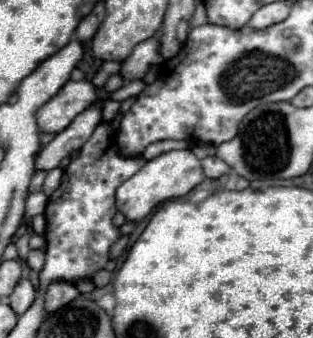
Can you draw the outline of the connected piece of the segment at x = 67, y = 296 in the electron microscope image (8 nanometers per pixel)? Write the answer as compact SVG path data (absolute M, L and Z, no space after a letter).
M54 280L50 282L50 286L46 288L46 302L44 308L46 312L56 312L58 308L66 306L68 302L72 302L78 296L78 290L72 282L66 280Z

